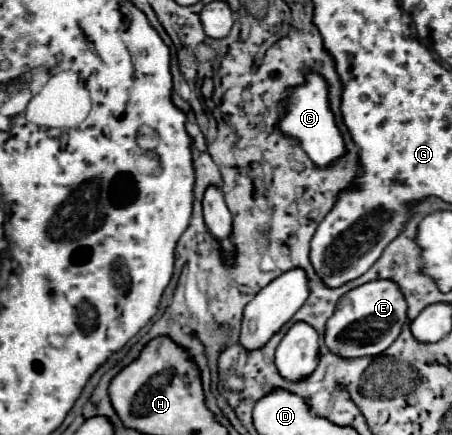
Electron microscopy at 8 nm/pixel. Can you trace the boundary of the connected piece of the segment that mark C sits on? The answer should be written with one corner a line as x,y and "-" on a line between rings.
308,75
308,81
308,85
294,89
292,97
288,99
288,113
282,117
278,127
286,135
296,137
300,141
300,147
318,167
326,167
340,155
344,155
344,141
328,107
328,85
324,85
324,81
318,75

